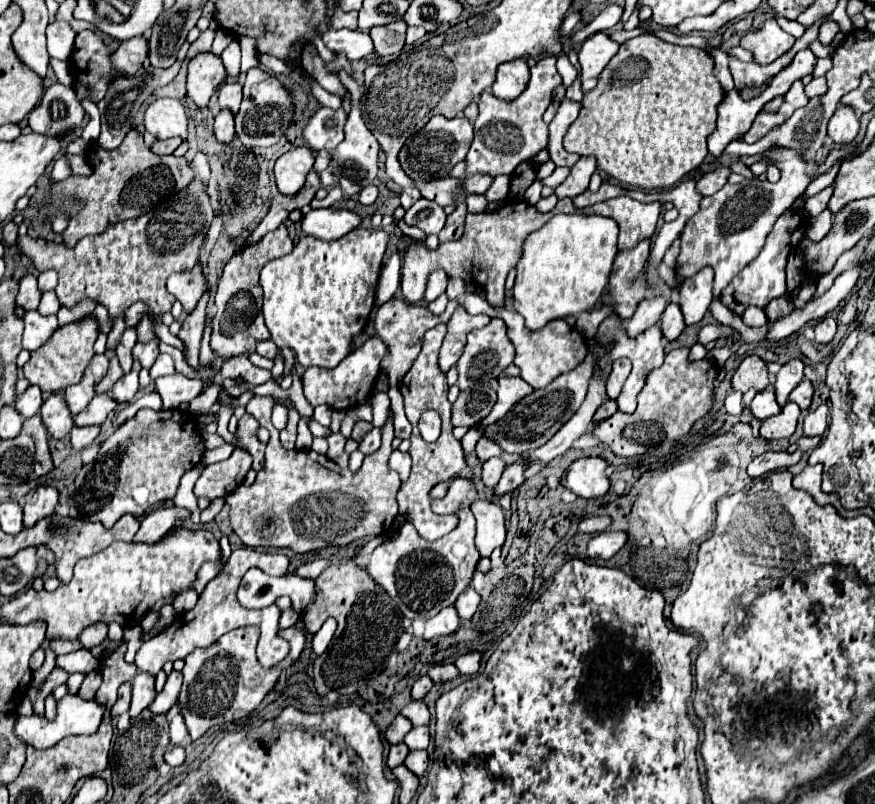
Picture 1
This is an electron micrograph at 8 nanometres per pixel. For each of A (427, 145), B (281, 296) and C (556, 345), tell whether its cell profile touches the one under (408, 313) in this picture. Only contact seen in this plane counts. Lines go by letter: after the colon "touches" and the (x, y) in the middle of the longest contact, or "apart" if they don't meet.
A: apart
B: touches (370, 313)
C: touches (456, 301)

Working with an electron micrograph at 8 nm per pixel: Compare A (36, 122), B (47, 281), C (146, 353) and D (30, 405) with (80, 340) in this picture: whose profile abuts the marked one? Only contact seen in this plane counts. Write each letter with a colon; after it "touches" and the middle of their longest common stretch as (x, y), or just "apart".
A: apart
B: apart
C: apart
D: touches (37, 386)

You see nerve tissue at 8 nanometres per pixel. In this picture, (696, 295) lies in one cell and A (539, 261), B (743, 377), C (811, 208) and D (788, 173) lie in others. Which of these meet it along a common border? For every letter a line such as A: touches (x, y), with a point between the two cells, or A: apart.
A: apart
B: apart
C: apart
D: touches (700, 270)

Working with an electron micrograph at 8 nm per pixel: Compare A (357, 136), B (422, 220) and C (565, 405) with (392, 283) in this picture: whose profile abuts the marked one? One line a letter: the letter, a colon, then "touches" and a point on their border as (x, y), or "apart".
A: apart
B: apart
C: apart

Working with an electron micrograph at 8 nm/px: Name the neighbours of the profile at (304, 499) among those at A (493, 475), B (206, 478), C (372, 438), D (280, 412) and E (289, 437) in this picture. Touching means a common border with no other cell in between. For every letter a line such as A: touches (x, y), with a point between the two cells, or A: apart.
A: apart
B: touches (231, 491)
C: touches (379, 445)
D: touches (271, 419)
E: touches (282, 445)

